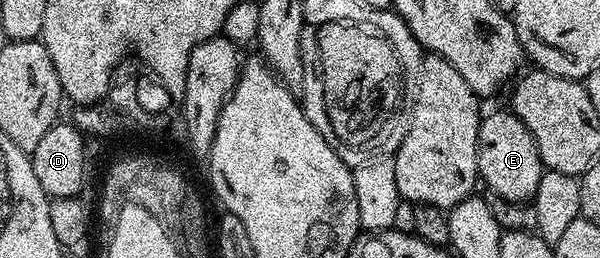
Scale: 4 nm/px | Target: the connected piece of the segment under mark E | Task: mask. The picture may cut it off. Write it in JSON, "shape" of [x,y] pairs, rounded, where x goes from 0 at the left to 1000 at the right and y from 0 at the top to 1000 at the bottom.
{"shape":[[[852,430],[820,438],[805,457],[797,508],[797,686],[807,702],[818,744],[837,771],[868,787],[885,783],[897,740],[897,709],[910,663],[897,570],[890,554],[890,523]]]}

